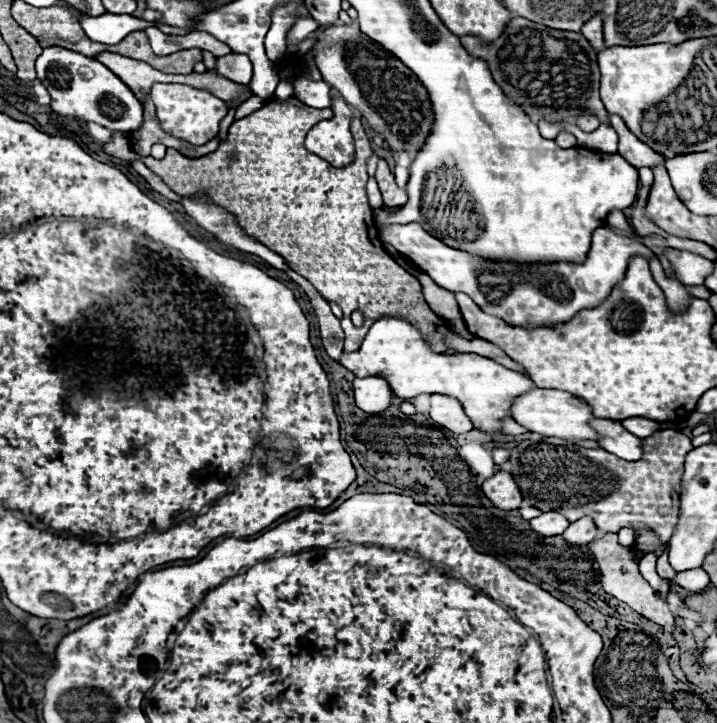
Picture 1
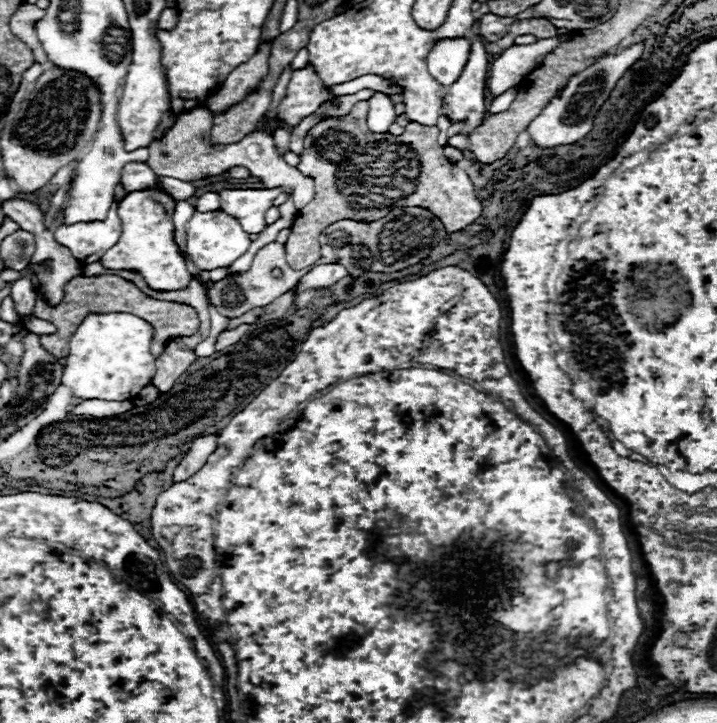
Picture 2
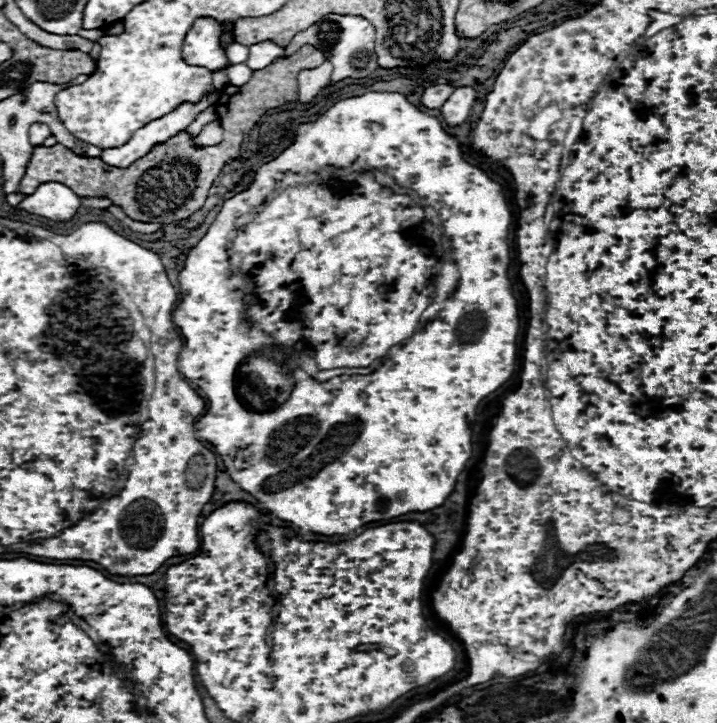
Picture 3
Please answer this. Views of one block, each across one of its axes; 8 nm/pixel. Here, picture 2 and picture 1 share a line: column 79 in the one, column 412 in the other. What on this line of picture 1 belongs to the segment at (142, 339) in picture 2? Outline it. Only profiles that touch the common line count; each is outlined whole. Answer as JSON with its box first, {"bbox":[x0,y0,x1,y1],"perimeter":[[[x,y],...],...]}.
{"bbox":[340,318,534,434],"perimeter":[[[400,318],[376,320],[360,350],[354,354],[342,354],[340,364],[352,370],[356,376],[384,378],[398,398],[414,398],[418,394],[448,394],[460,400],[476,428],[490,434],[500,434],[500,420],[510,416],[512,400],[534,388],[534,382],[528,378],[528,374],[508,370],[490,358],[472,352],[432,352],[420,332]]]}

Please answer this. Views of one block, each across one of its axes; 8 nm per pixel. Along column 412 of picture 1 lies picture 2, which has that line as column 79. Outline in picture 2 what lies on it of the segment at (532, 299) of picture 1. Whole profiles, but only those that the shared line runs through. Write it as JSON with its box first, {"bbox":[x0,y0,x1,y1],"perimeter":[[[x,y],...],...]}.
{"bbox":[54,200,122,264],"perimeter":[[[114,200],[104,222],[78,222],[72,226],[58,226],[54,238],[66,246],[80,264],[92,264],[104,256],[122,234],[122,220],[118,216],[120,202]]]}

